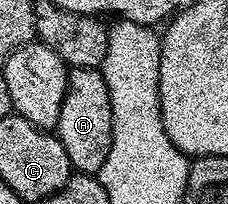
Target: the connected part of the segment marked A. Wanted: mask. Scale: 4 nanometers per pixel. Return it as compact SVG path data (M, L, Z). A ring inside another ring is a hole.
M71 68L65 102L57 125L57 135L69 154L72 169L79 174L98 174L109 158L109 146L113 142L113 114L109 86L98 68Z

